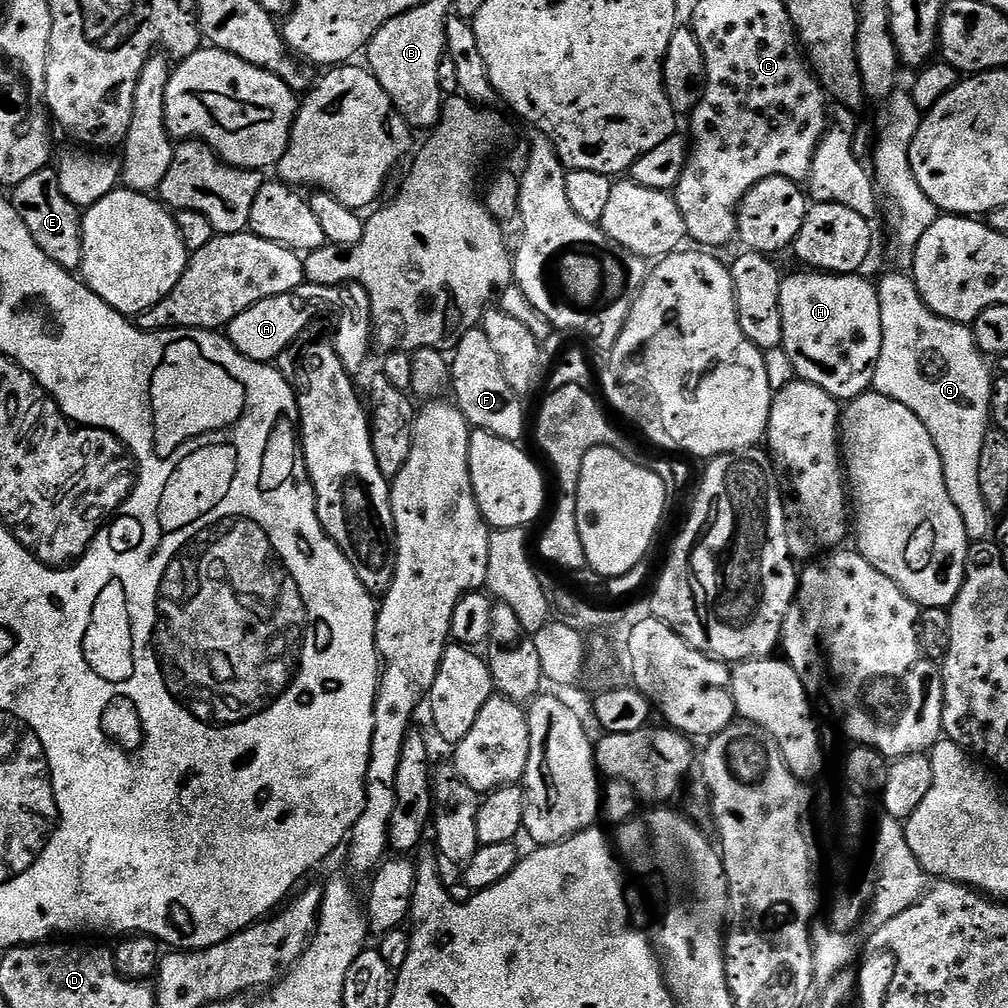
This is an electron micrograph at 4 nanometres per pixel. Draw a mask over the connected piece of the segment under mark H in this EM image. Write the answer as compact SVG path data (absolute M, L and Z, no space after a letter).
M800 270L797 276L785 275L780 282L780 321L782 322L782 347L792 363L795 375L803 383L813 384L830 394L837 402L856 400L863 392L872 388L872 371L876 368L878 354L882 350L882 310L878 306L878 294L876 284L873 281L863 280L863 275L853 274L851 276L834 276L821 274L811 270Z

